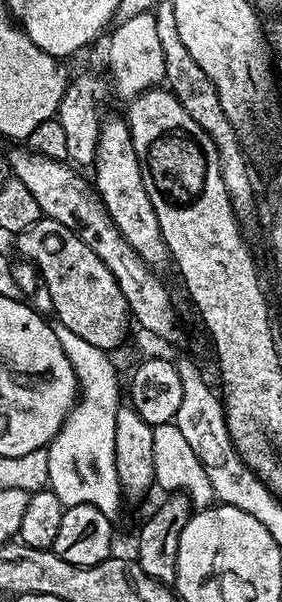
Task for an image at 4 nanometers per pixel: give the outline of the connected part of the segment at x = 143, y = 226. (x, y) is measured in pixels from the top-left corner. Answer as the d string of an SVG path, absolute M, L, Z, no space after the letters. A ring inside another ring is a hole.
M121 115L114 116L111 120L110 117L103 119L92 171L93 187L104 202L112 222L116 222L116 230L124 234L128 246L132 246L132 250L140 254L140 258L150 269L161 270L165 264L169 265L170 251L164 242L164 234L160 234L160 222L156 222L156 210L152 210L148 190L144 190L144 178L140 162L136 158L136 150L132 146L130 128Z

